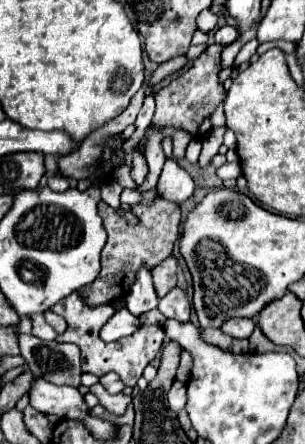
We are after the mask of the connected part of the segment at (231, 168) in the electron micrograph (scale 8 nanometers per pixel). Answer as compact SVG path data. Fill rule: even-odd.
M222 164L220 168L216 168L216 174L222 180L226 180L226 178L238 178L242 174L242 168L240 168L240 164Z

